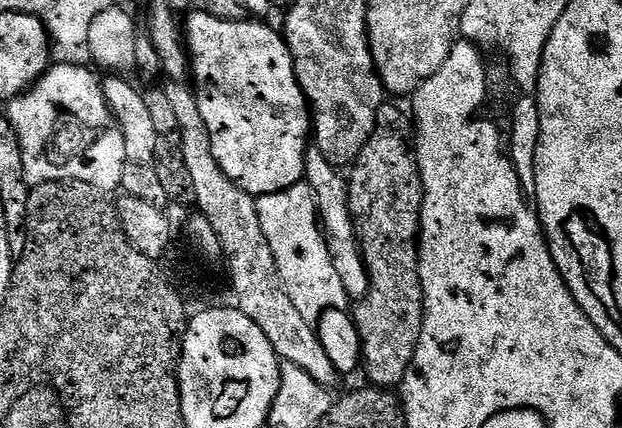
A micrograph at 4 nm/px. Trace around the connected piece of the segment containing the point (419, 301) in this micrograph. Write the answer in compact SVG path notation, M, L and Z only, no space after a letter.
M390 105L380 107L373 133L369 141L365 141L361 153L350 168L353 178L367 179L371 193L359 200L356 181L350 178L346 180L355 237L359 240L359 254L370 283L363 297L367 299L361 300L359 308L353 311L353 320L362 347L361 371L367 374L368 384L384 389L398 388L411 370L411 358L415 356L415 347L419 344L419 334L423 328L423 291L421 277L418 275L417 251L417 236L421 231L423 214L423 177L419 173L419 162L415 159L413 123L408 112L404 108L403 111Z

